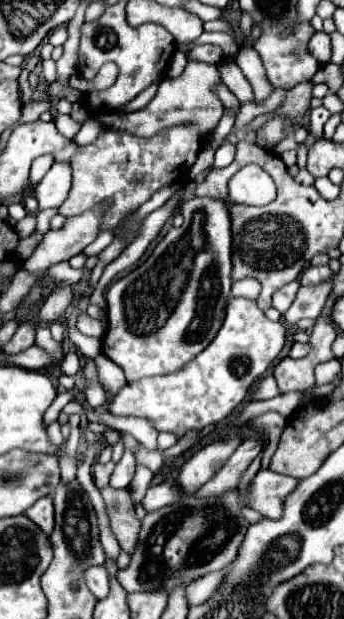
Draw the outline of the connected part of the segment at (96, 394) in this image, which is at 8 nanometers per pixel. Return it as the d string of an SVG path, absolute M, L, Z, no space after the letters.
M86 358L86 364L84 364L82 372L84 372L84 380L86 380L86 390L84 390L86 402L92 408L100 408L106 402L106 390L98 382L98 372L96 372L96 366L94 366L92 358Z

